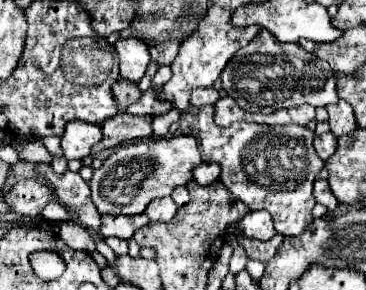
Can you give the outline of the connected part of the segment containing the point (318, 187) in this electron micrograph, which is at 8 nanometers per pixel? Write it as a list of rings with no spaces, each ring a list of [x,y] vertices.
[[[326,169],[320,171],[320,175],[314,181],[314,197],[316,197],[318,203],[326,205],[330,211],[338,207],[338,199],[332,195],[332,191],[328,187],[328,173],[326,173]]]

